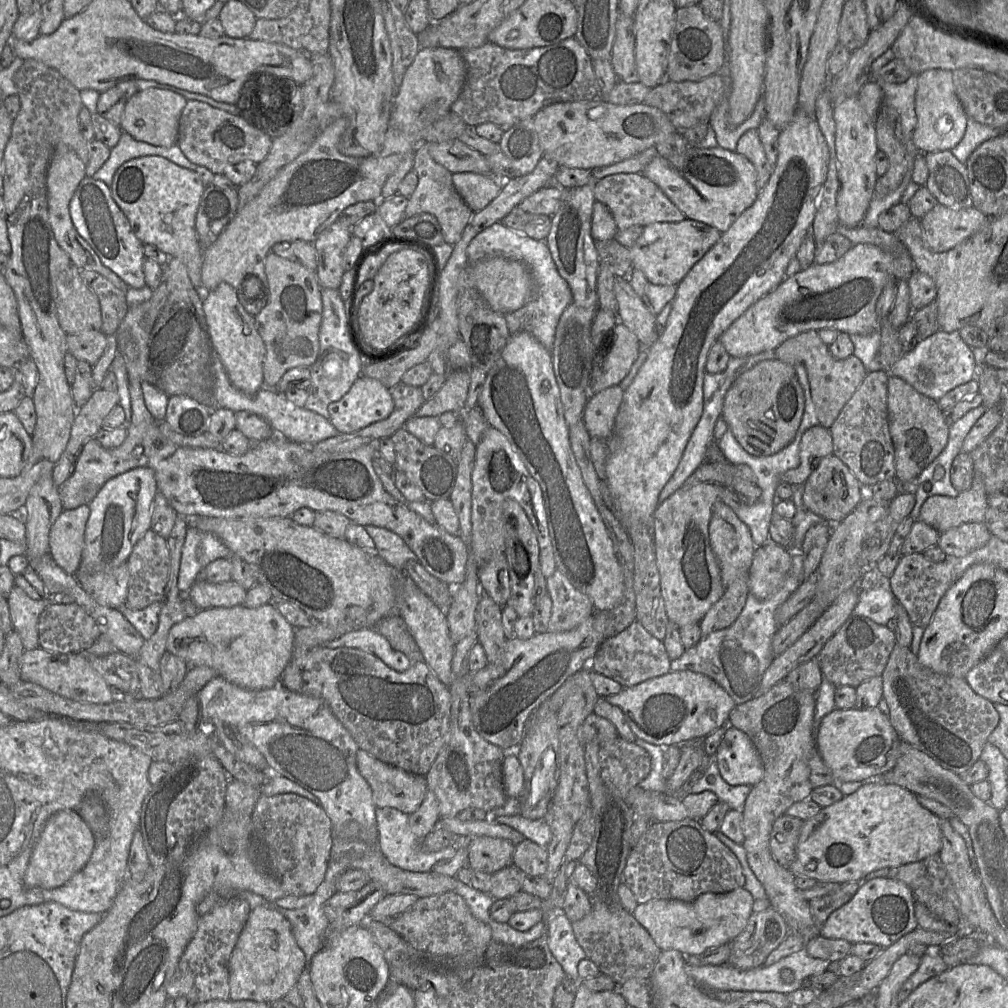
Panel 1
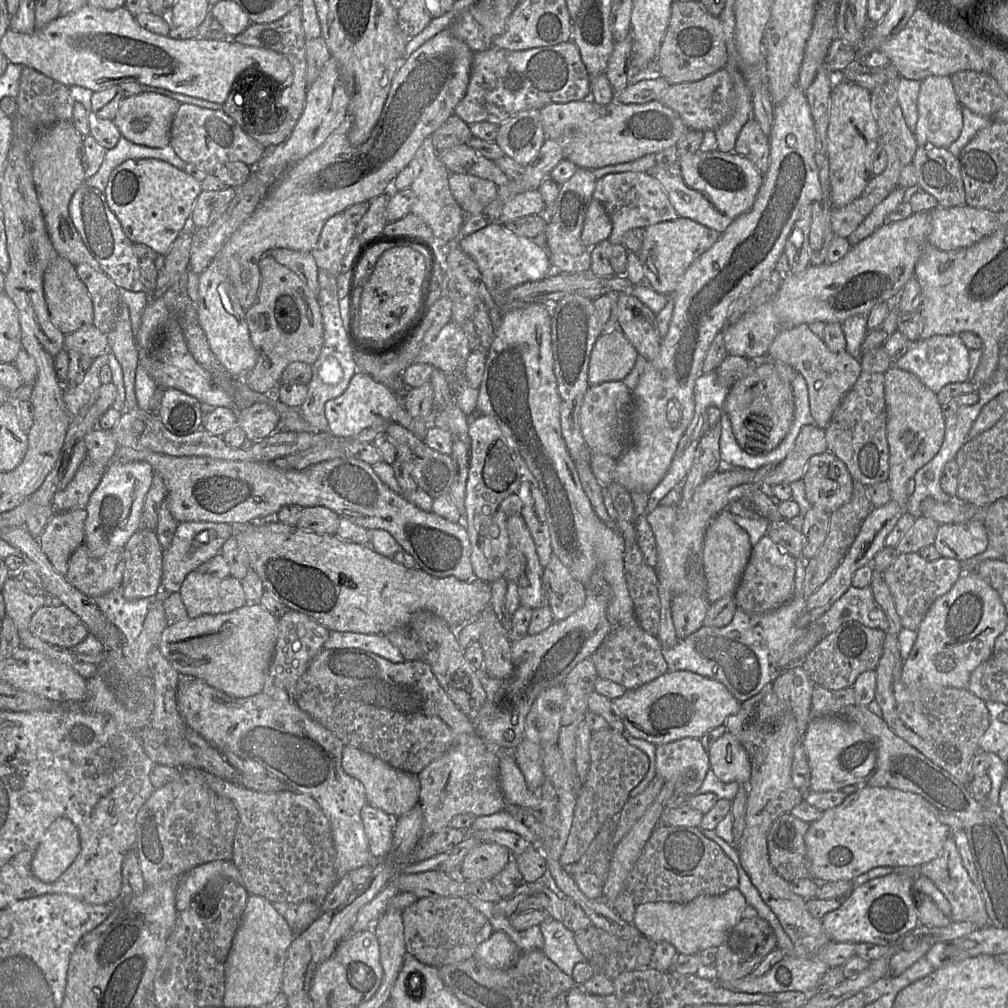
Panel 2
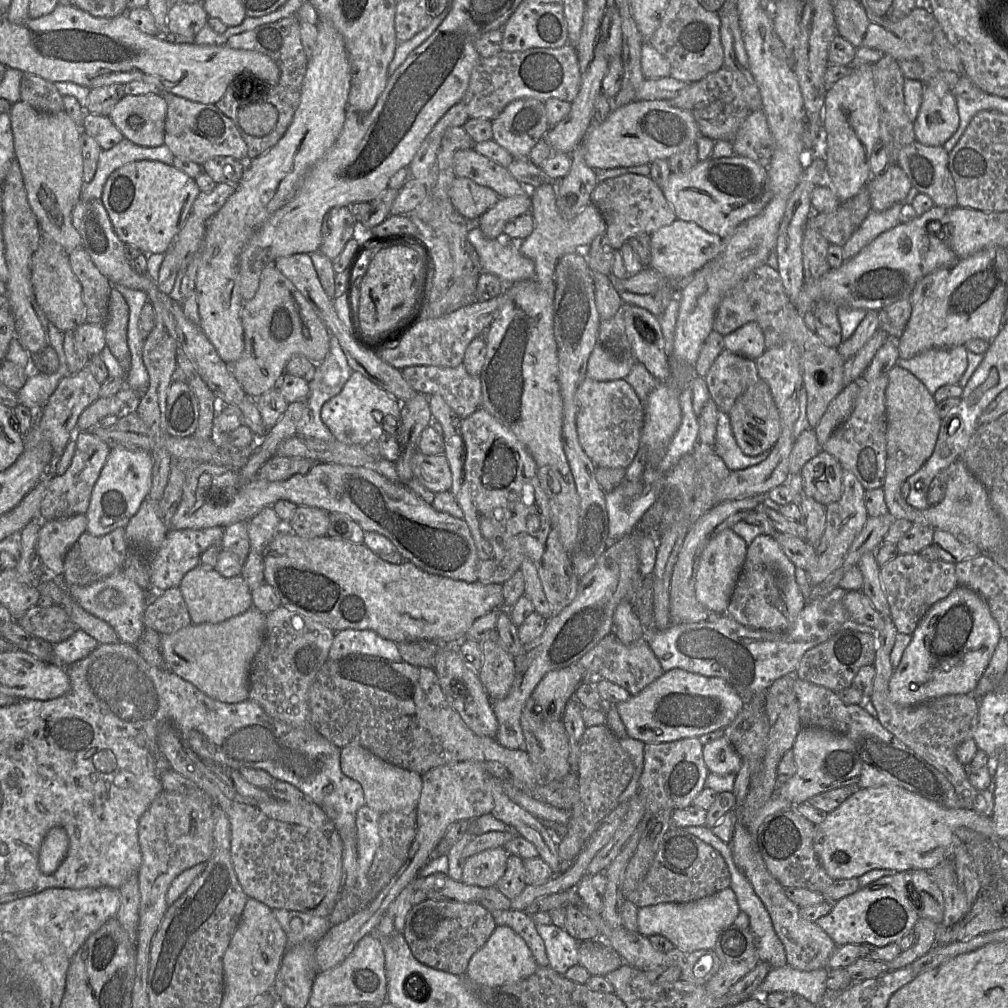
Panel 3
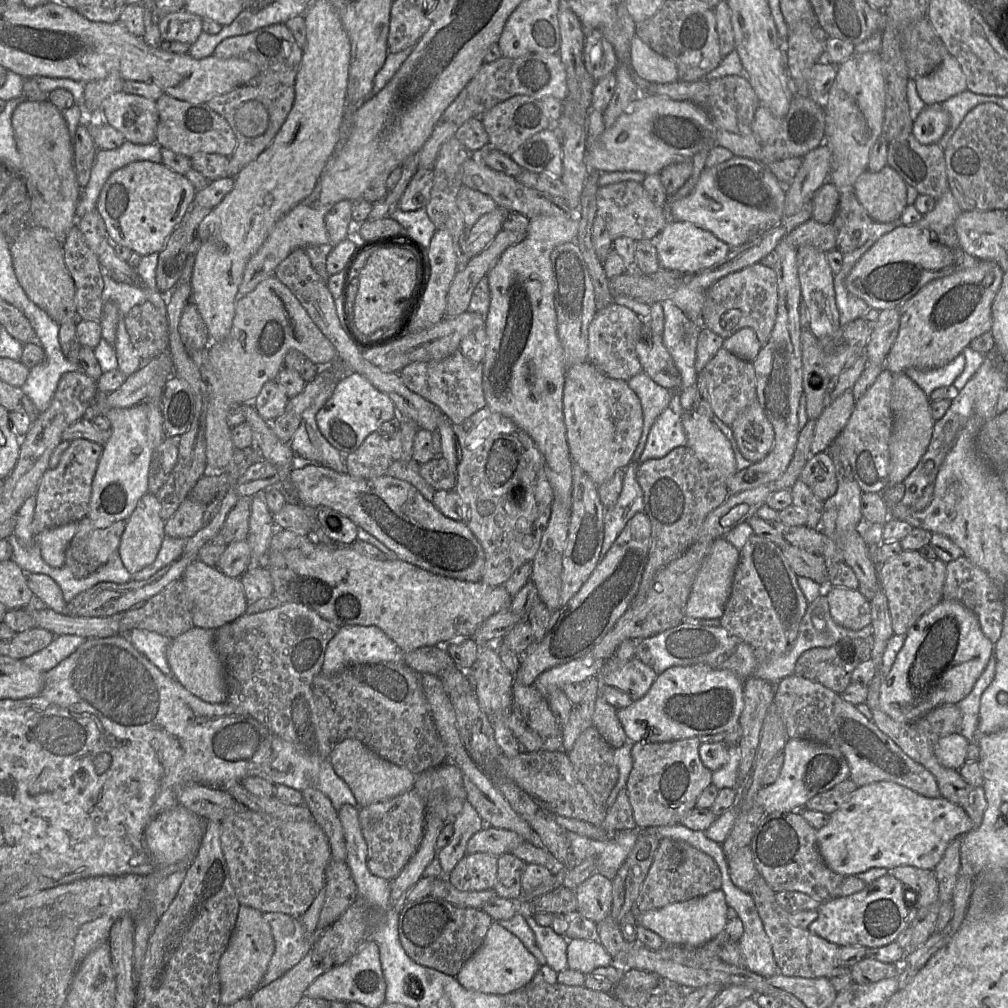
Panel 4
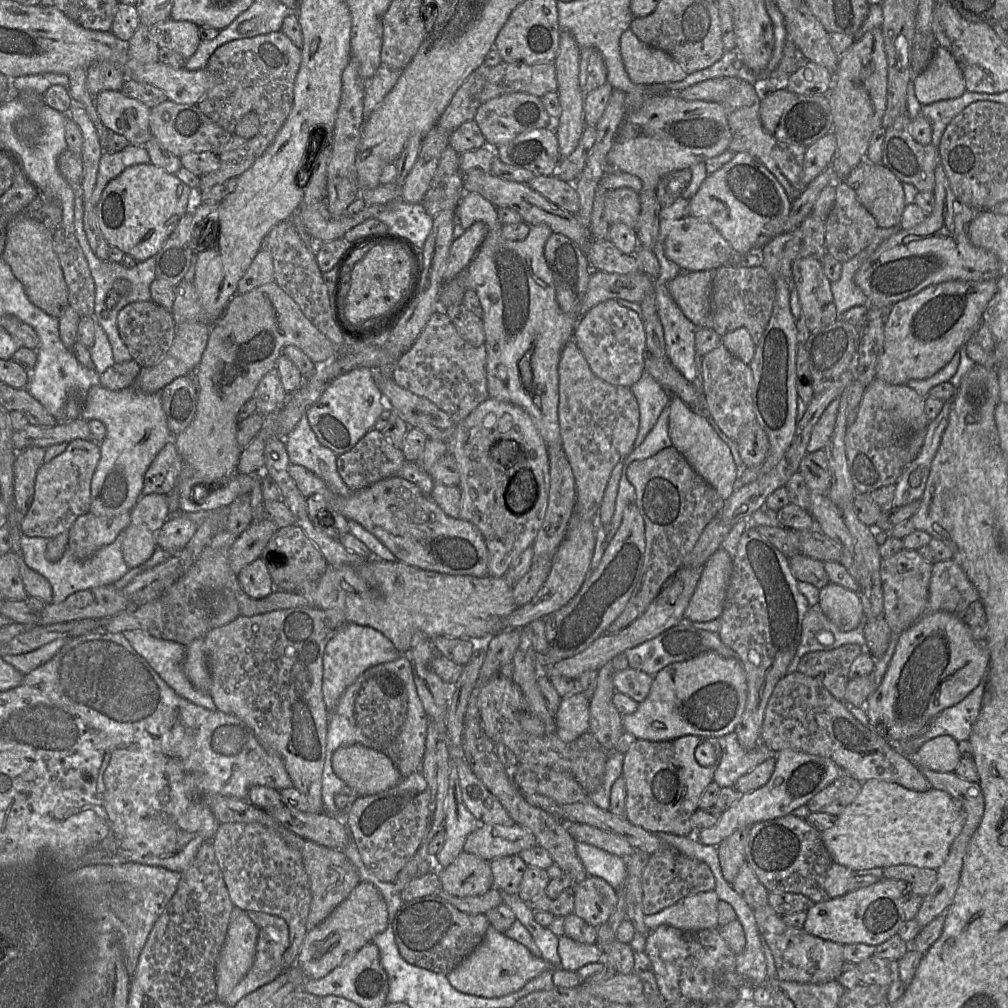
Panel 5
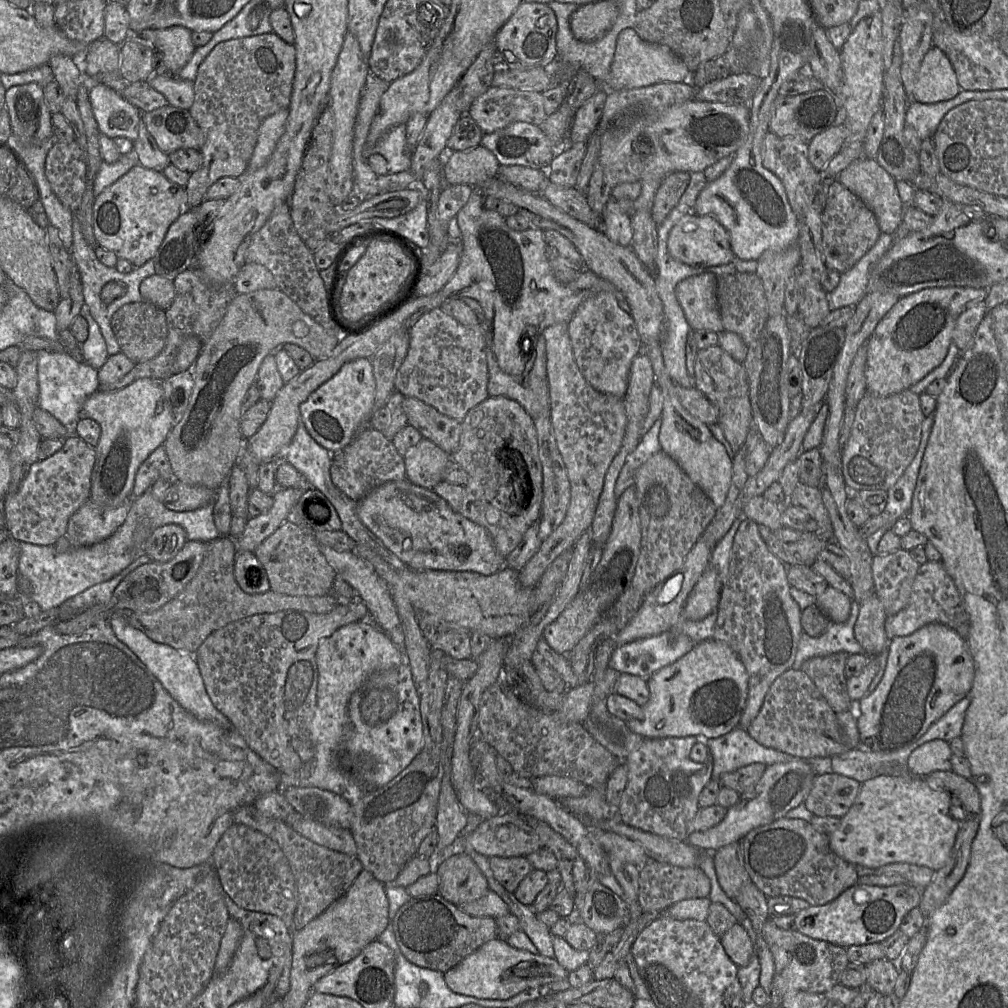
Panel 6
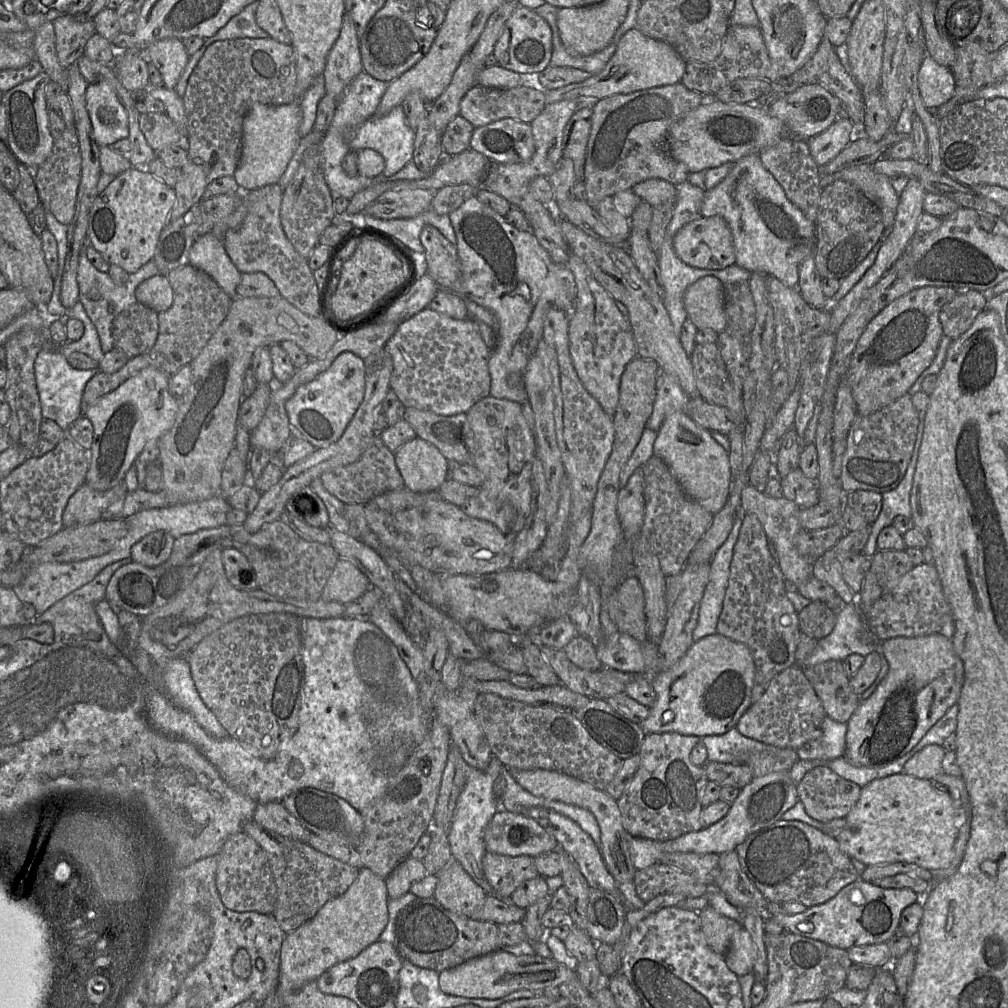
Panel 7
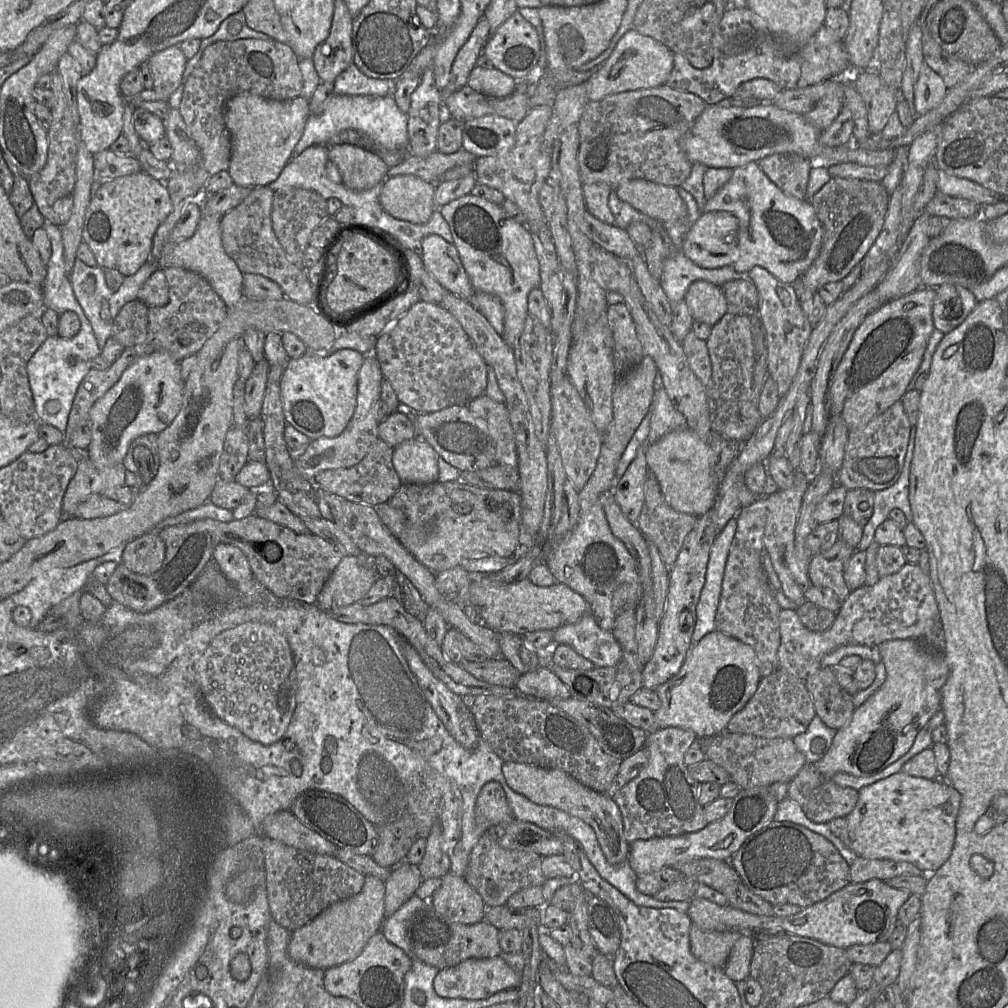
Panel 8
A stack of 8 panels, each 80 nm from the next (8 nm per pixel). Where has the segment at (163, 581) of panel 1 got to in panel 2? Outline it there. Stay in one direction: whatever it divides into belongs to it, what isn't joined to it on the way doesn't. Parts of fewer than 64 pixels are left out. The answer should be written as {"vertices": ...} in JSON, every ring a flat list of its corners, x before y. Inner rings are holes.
{"vertices":[[140,528,132,535,124,547,122,589,127,600,157,594,162,578,163,552,155,531]]}

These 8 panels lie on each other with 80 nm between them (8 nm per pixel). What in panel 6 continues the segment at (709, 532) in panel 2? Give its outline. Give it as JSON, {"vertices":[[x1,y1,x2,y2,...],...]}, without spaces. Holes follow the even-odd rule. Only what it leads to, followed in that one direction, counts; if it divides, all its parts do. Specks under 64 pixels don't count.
{"vertices":[[709,565,690,593,683,608,686,620,702,620,718,609,722,585,717,571]]}

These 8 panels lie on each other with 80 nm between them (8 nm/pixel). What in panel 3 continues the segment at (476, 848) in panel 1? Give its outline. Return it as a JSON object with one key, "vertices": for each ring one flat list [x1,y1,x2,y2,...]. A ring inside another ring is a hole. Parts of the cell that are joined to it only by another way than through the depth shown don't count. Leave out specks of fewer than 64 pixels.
{"vertices":[[497,847,467,858,460,881,482,889,495,886,505,872,508,856,503,847]]}

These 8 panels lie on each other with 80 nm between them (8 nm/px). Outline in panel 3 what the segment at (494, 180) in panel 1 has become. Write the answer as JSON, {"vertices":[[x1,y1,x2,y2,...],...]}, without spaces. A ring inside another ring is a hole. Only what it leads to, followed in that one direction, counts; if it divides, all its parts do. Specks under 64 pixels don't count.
{"vertices":[[458,176,451,184,449,197,453,206,467,221,478,220,501,199,493,189]]}

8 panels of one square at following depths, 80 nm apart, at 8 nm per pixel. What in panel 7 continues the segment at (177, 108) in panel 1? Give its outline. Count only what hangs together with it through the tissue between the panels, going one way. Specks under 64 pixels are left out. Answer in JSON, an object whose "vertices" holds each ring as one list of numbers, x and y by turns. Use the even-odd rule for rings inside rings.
{"vertices":[[109,83,88,84,85,99,93,137,99,147,111,146,120,139,128,138,127,111]]}

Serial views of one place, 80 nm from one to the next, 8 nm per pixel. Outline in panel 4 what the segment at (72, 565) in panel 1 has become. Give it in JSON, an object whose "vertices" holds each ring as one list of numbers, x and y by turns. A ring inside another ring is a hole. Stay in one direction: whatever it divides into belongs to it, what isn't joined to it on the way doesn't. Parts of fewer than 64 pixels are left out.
{"vertices":[[73,521,36,535,41,556,49,566,58,568,65,564,66,550,78,530,78,525,78,521]]}

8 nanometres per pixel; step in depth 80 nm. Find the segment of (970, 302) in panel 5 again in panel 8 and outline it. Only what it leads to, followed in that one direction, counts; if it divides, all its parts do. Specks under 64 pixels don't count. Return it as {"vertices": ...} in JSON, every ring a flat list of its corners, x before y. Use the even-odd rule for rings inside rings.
{"vertices":[[921,287,886,302,859,325,829,385,830,415,841,415,849,432,863,428,895,402,902,400,918,370,934,331,932,308,935,288]]}

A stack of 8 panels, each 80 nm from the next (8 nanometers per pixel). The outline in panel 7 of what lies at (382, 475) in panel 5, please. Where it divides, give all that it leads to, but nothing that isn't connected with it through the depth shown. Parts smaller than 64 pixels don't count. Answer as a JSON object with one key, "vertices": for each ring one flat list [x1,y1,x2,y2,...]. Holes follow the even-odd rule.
{"vertices":[[377,433,357,461,326,471,320,476,320,479,326,490,345,504,365,505,380,494,404,487,402,475,395,463,394,453]]}

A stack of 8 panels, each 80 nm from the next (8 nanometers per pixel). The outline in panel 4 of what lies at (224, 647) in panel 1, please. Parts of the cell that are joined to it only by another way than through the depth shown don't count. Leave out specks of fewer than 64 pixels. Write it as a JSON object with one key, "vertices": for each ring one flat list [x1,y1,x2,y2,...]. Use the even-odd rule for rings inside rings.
{"vertices":[[193,627,171,639,167,648,167,661,172,676,188,691,209,703,226,703,227,686,223,663,214,646,215,630]]}

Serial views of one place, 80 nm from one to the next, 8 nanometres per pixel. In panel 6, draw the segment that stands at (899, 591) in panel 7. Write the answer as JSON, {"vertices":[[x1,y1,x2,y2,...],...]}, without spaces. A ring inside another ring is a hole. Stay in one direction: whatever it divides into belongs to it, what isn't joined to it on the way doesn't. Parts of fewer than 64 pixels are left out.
{"vertices":[[928,561,920,565,907,605,895,615,887,616,885,632,891,640,908,636,930,623,944,624,965,639,970,630,970,617,963,598,941,561]]}

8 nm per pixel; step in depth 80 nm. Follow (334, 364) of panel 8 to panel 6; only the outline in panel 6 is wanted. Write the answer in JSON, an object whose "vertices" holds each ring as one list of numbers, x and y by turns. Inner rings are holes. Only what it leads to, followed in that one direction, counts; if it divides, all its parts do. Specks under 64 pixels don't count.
{"vertices":[[359,358,347,362,300,405,300,421,320,446,330,452,339,453,353,441,358,429,367,419,372,417,375,390,371,361]]}

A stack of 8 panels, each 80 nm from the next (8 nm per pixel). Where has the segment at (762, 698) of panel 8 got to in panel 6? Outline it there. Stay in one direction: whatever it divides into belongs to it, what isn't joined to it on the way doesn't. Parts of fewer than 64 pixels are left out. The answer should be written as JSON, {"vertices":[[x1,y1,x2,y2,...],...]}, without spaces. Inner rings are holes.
{"vertices":[[791,668,773,682,747,733,765,747,801,759,831,758,852,750,848,748,848,736,842,730,837,714,813,681,804,672]]}

